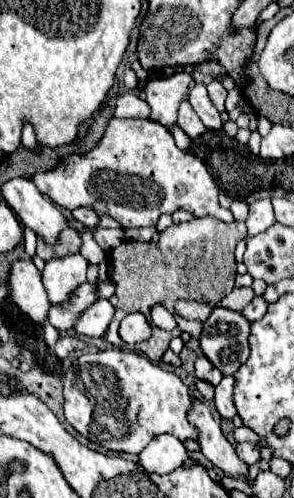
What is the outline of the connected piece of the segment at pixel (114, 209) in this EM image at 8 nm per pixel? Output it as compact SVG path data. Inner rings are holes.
M113 117L108 123L108 129L100 143L88 151L86 155L70 155L64 159L56 169L46 173L34 175L34 185L42 195L48 195L56 205L72 211L76 207L88 207L94 209L98 215L110 215L114 217L124 229L126 227L154 227L158 223L158 217L168 213L172 215L178 209L190 211L194 217L216 217L226 223L234 221L229 209L222 209L218 203L220 187L214 183L214 177L210 175L208 167L196 159L190 153L182 153L172 133L162 127L160 123L154 123L150 119L118 119Z

